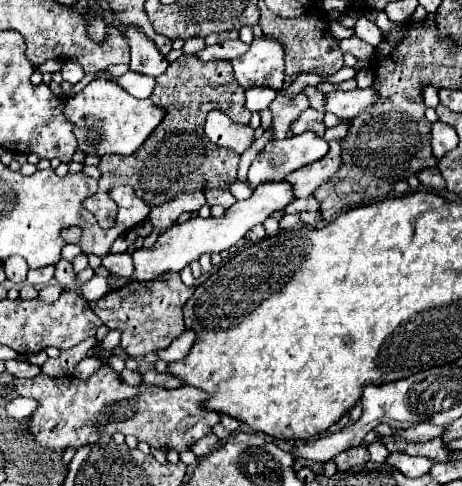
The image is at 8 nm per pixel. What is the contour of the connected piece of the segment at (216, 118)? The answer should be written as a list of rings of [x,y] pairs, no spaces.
[[[212,110],[205,120],[205,136],[213,144],[235,150],[237,154],[247,152],[255,142],[255,130],[247,124],[233,122],[220,110]]]

